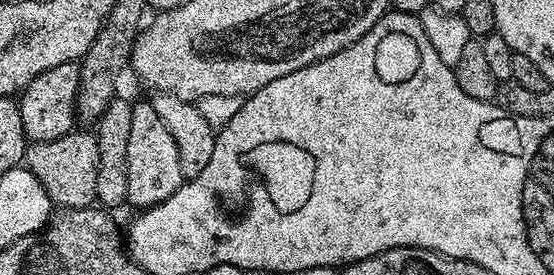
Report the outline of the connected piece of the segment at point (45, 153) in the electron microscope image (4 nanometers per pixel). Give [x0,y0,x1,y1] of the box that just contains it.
[25,131,100,210]

